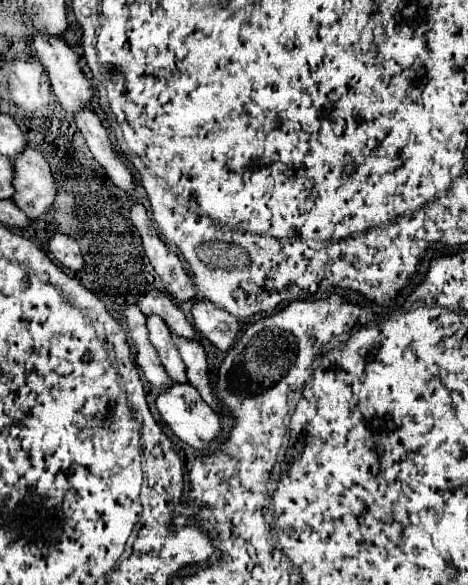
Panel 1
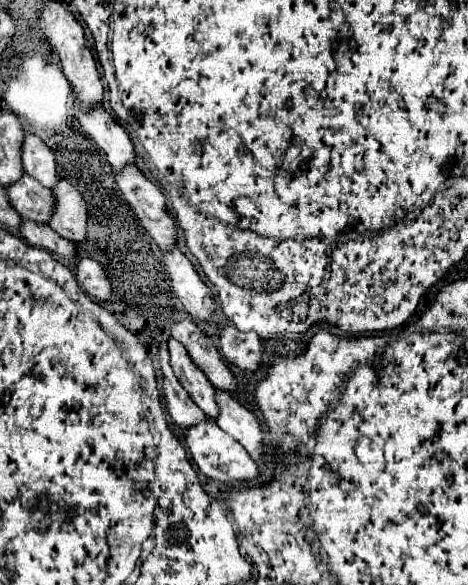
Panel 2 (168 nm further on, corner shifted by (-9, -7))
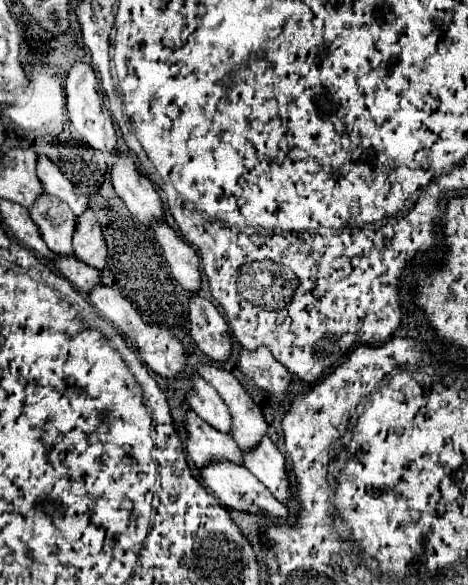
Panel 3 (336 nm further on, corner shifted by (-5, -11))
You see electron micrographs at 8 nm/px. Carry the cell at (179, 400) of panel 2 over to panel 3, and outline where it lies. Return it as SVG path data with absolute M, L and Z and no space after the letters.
M186 412L186 452L196 466L208 464L216 458L226 458L230 462L242 464L242 452L234 444L230 434L222 434L210 424L206 424L196 412Z

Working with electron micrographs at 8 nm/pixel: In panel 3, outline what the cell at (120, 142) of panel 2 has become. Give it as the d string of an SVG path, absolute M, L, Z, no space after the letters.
M116 152L114 156L116 156L116 160L110 170L112 186L114 186L116 194L128 206L132 216L142 224L162 220L164 218L162 200L160 200L158 192L154 190L154 184L138 172L132 154Z

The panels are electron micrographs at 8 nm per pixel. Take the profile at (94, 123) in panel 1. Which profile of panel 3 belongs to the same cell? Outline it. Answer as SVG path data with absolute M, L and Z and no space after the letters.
M156 220L150 224L160 248L162 256L170 266L172 276L190 292L198 292L200 288L200 262L196 250L176 232L170 228L166 220Z

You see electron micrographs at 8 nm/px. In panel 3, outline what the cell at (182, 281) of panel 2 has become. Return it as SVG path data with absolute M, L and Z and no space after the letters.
M190 294L188 298L188 320L190 320L190 336L196 346L216 362L226 362L232 354L230 330L218 308L198 296Z

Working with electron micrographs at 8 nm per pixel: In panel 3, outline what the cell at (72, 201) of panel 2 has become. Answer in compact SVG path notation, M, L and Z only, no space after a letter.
M86 208L84 214L78 216L78 224L72 236L72 248L74 254L86 264L98 270L106 266L106 242L92 208Z

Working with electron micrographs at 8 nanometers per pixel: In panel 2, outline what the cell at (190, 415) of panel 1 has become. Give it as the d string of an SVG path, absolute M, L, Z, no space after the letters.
M208 418L206 422L200 422L188 430L184 430L186 434L186 444L190 448L192 460L196 462L198 470L220 482L220 484L234 484L234 482L248 482L248 480L256 480L258 478L258 466L256 462L246 454L246 450L226 432L222 432L216 424L214 418Z

